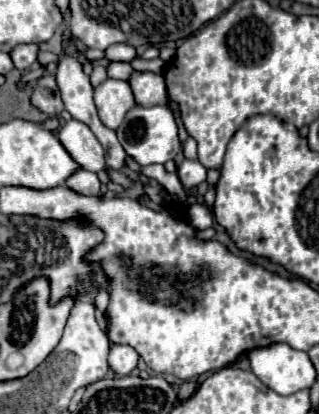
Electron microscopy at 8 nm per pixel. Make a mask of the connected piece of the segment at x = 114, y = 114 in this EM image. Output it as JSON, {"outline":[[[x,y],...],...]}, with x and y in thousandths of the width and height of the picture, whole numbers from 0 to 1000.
{"outline":[[[332,191],[295,215],[295,249],[307,263],[313,292],[339,312],[370,312],[395,273],[426,254],[401,196]]]}

